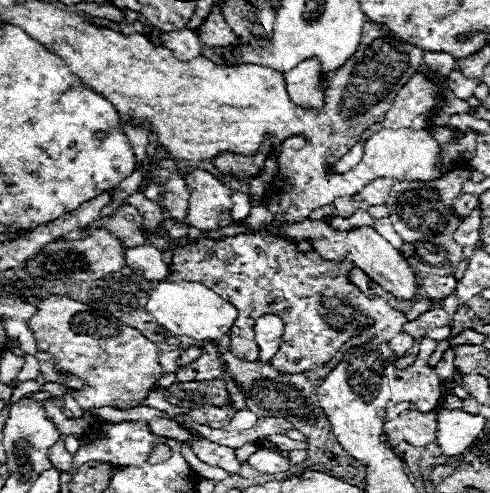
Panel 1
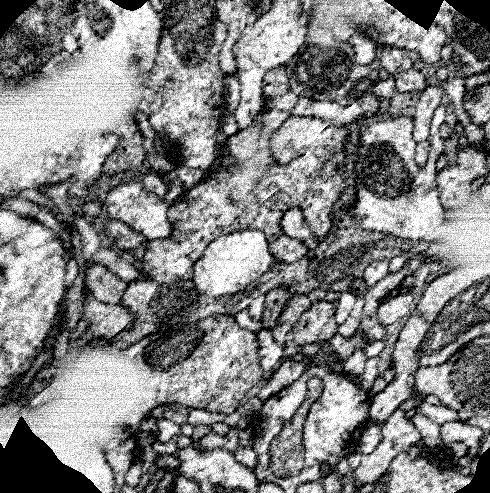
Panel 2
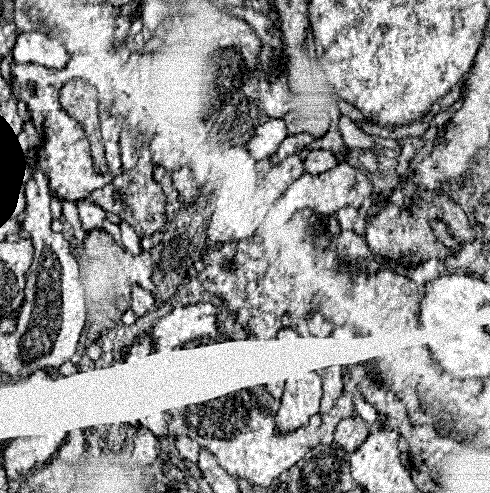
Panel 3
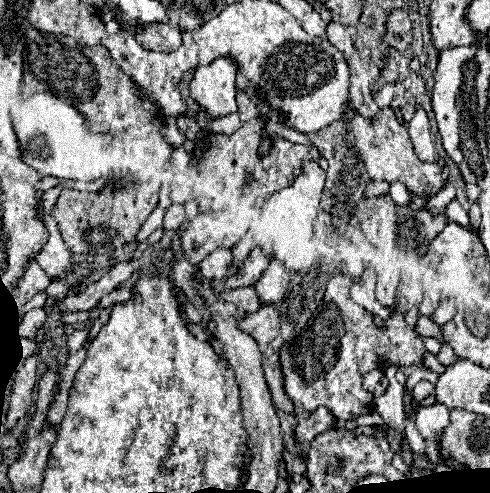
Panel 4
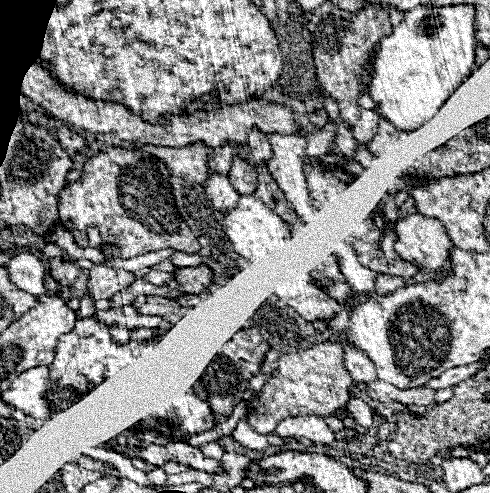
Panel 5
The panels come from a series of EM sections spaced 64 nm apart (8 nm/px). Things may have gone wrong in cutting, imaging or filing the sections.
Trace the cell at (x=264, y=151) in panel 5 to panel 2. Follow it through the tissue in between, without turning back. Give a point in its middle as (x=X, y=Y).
(x=125, y=237)

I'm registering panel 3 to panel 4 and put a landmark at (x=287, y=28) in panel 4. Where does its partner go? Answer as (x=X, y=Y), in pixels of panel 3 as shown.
(x=231, y=451)

